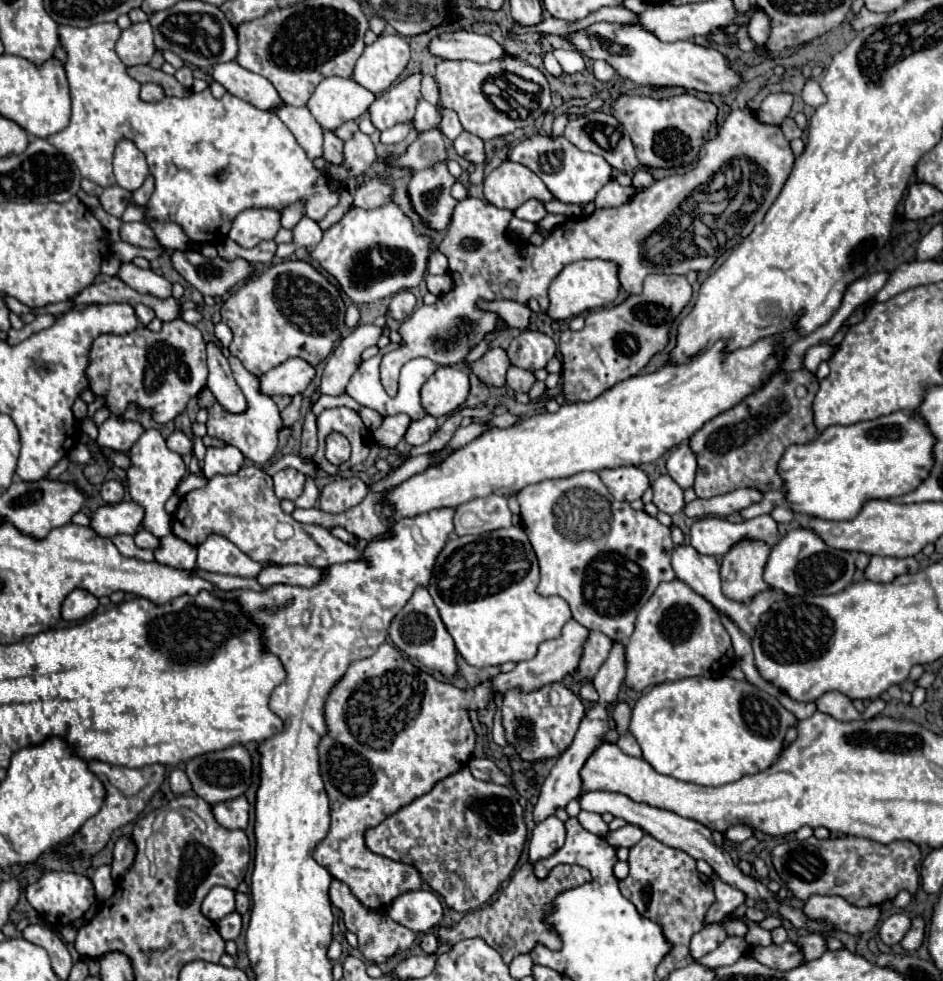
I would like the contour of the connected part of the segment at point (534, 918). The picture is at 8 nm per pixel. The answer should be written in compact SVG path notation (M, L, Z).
M526 863L520 871L516 871L510 877L506 889L502 889L502 893L498 895L498 899L494 901L492 907L466 913L462 917L462 921L456 927L452 927L452 929L440 927L438 939L440 939L440 943L444 943L444 941L458 943L458 941L464 941L464 939L476 939L476 937L480 937L492 949L496 949L502 955L504 963L510 963L514 955L530 951L536 943L544 943L546 947L558 951L562 947L562 939L558 937L556 931L552 931L550 925L544 923L544 917L548 913L552 913L552 909L554 909L552 903L554 903L554 899L560 893L564 893L568 889L574 889L574 887L580 887L580 885L590 883L590 881L592 881L590 871L584 869L584 867L578 867L578 865L560 865L560 867L554 867L552 873L548 875L548 879L538 881L534 877L532 865Z

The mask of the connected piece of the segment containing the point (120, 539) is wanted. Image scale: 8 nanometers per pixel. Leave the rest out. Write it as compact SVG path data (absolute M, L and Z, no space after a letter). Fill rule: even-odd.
M114 535L112 537L112 543L118 547L118 551L126 557L138 557L138 559L144 559L144 561L152 561L152 551L144 551L140 547L134 545L134 539L130 535Z

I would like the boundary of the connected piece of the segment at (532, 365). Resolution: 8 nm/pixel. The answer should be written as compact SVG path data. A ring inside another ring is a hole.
M522 331L512 339L508 349L508 359L512 365L534 371L546 367L546 363L554 357L556 345L554 341L540 331Z

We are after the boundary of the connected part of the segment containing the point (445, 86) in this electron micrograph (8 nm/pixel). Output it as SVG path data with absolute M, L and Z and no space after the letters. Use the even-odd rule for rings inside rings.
M506 55L484 65L472 61L440 61L434 77L440 85L440 105L456 111L462 127L484 141L510 135L516 129L530 125L536 117L544 115L552 103L546 77L516 55ZM518 79L534 85L534 89L526 91L528 87L520 87Z

